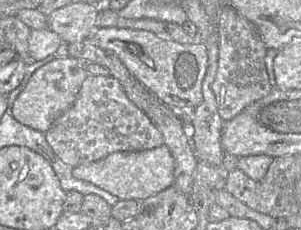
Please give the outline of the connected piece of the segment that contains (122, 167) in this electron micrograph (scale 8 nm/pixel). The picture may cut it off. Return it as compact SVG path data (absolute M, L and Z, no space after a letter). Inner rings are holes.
M165 144L144 151L117 151L100 160L73 167L72 175L104 189L120 200L143 201L173 186L174 158Z

